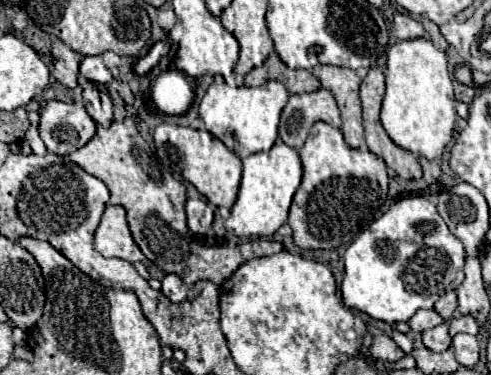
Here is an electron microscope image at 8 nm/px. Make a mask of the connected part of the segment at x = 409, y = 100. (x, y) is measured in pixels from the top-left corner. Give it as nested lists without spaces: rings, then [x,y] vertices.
[[[427,38],[403,40],[387,52],[387,92],[381,106],[381,124],[389,138],[427,160],[439,160],[453,138],[457,124],[453,82],[447,70],[445,52],[437,50]]]

